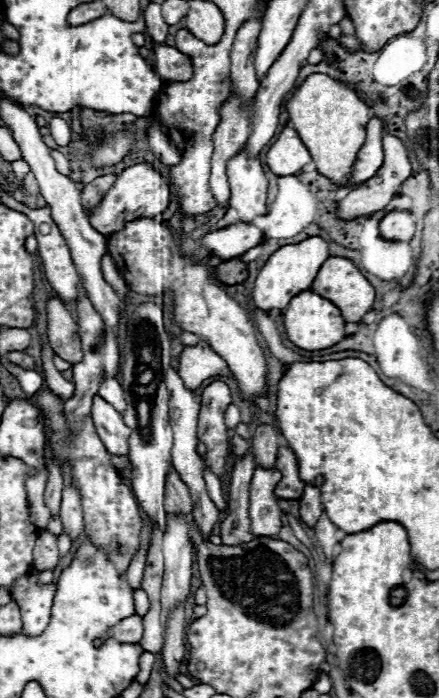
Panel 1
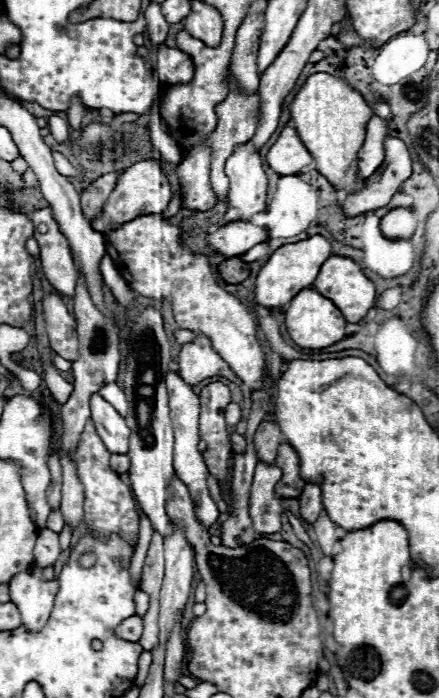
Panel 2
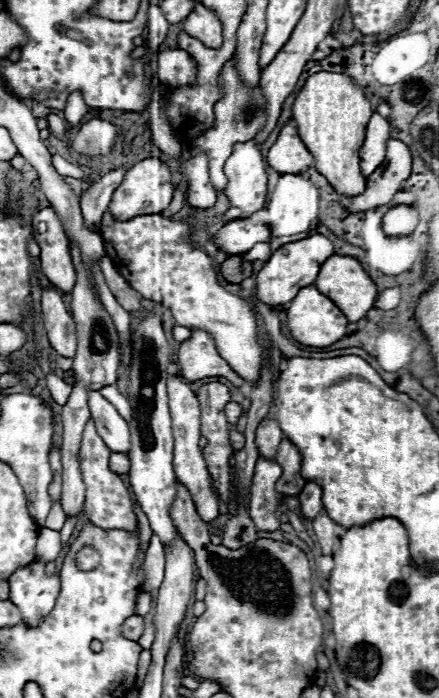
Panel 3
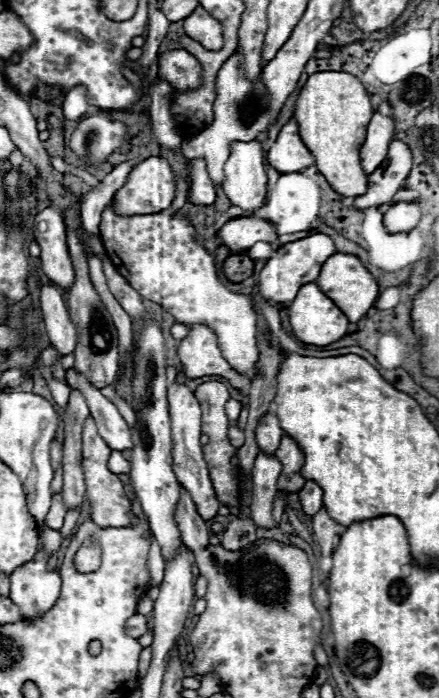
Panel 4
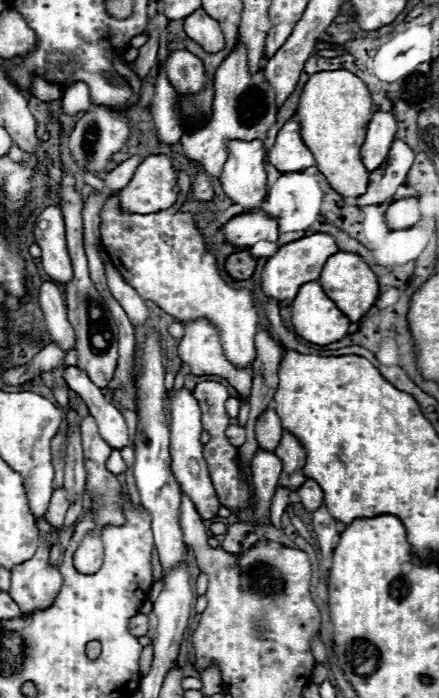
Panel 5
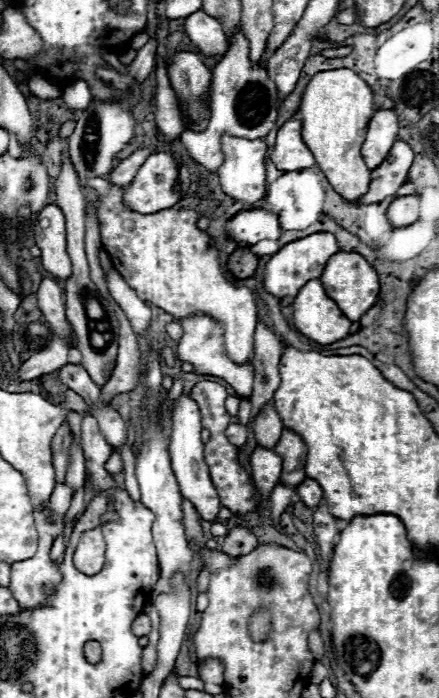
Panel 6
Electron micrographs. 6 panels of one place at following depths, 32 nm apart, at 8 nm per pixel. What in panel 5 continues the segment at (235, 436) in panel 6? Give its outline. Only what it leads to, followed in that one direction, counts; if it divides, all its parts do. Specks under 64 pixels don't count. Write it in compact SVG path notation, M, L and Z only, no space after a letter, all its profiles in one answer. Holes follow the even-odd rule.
M232 424L232 426L226 430L226 436L228 436L230 444L234 444L236 448L240 448L240 446L244 444L244 440L246 440L246 430L244 430L242 426Z

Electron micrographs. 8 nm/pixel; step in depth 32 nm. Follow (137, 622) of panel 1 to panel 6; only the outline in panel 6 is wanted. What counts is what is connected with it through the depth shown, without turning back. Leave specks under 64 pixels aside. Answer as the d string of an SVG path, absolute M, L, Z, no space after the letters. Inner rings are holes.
M140 614L136 622L132 622L132 632L136 636L146 636L150 632L150 618L146 614Z

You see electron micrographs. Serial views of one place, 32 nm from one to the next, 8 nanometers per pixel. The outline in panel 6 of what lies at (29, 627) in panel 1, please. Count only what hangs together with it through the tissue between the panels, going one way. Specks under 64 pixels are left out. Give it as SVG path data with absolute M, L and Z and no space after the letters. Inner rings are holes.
M44 508L42 512L36 512L36 514L34 514L34 520L36 520L38 534L40 534L38 552L36 552L30 560L22 560L22 562L12 564L10 590L12 590L12 596L16 598L16 602L20 604L22 610L36 608L36 606L44 606L44 602L48 600L48 594L52 594L52 590L56 590L56 586L60 584L60 578L62 578L62 574L58 572L58 566L50 560L50 546L52 546L52 540L54 540L58 534L62 534L64 524L62 524L62 522L58 522L58 524L50 522L50 520L48 520L48 508Z

